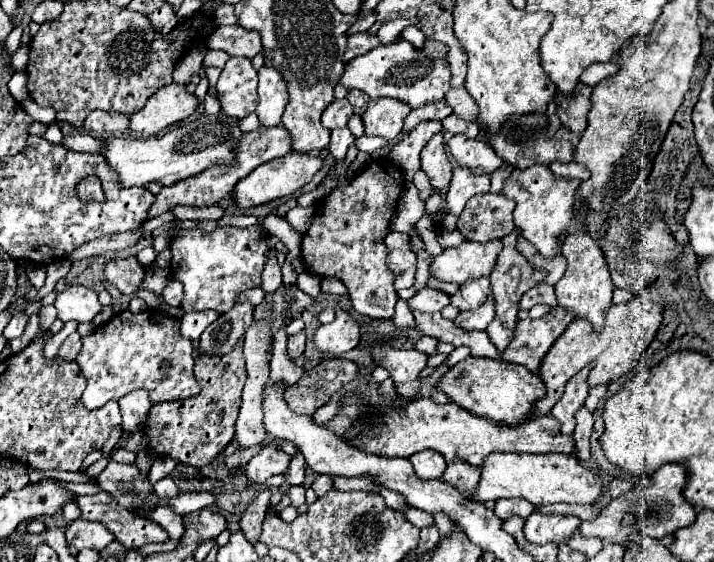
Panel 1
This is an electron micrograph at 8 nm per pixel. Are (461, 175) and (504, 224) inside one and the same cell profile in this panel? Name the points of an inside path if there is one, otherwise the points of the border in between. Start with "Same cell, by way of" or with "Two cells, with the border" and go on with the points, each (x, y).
Two cells, with the border (458, 217), (458, 215), (462, 212), (462, 209), (464, 209), (464, 207), (466, 206), (466, 203), (472, 197), (475, 197), (479, 194), (490, 192)

